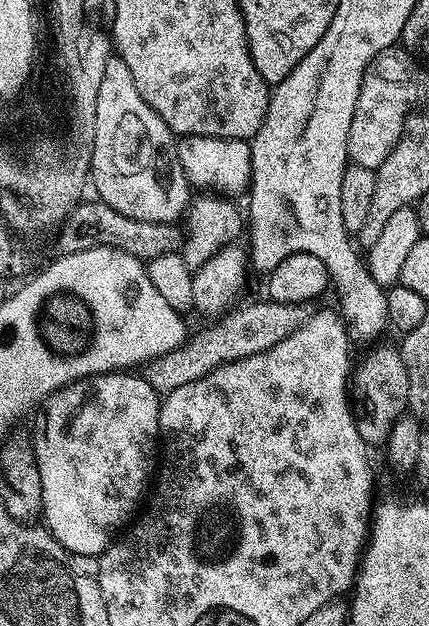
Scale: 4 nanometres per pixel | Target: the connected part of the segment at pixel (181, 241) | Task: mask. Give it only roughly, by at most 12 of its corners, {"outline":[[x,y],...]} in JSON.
{"outline":[[98,199],[77,204],[62,254],[123,248],[142,261],[182,252],[180,224],[137,221]]}

